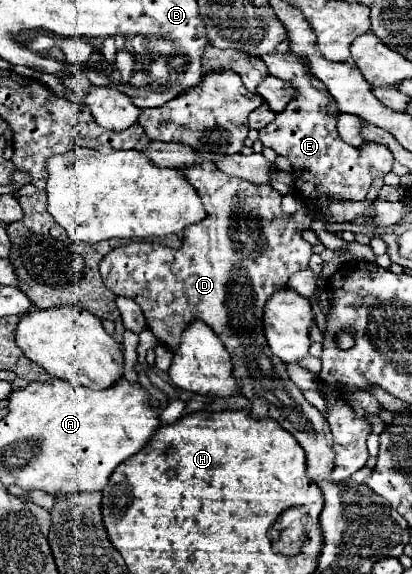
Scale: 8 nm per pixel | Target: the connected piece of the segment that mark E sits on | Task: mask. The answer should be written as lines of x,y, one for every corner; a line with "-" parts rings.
271,53
265,55
263,61
273,77
289,81
297,91
293,103
289,103
289,107
285,107
273,123
259,131
259,141
263,147
271,147
277,155
289,159
299,199
305,199
303,203
307,207
315,205
317,209
329,205
331,201
365,201
369,185
377,177
391,171
391,151
379,143
363,143
361,147
353,147
339,137
337,117
341,111
337,111
337,103
329,91
325,91
323,83
309,75
301,59
291,53

